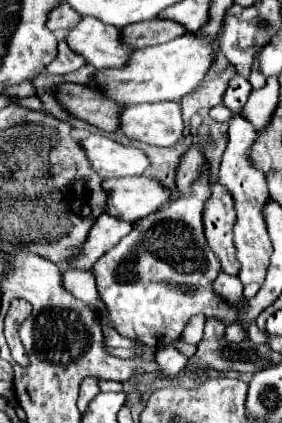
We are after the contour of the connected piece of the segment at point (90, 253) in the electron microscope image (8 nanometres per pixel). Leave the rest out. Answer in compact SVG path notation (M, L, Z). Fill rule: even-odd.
M102 213L96 219L96 223L92 225L88 239L82 247L82 253L68 263L76 269L90 269L94 265L94 261L98 261L98 257L102 257L102 253L112 249L122 237L126 237L126 233L130 233L130 227L132 227L132 223L120 221L118 217L110 217L108 213Z

